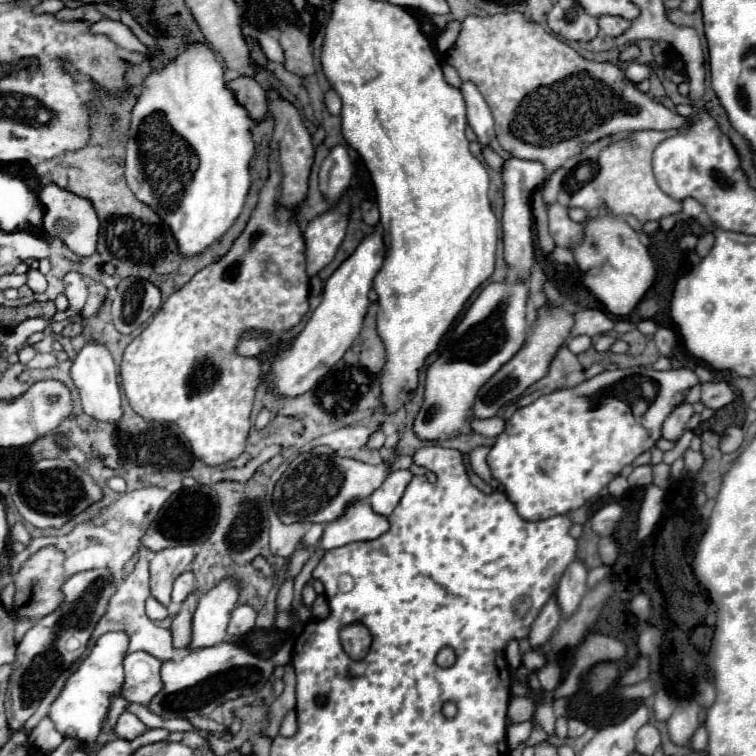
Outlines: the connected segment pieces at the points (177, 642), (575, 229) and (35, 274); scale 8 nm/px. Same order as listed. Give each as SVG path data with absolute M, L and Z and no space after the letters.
M191 593L179 607L177 615L173 617L173 625L171 625L171 633L173 633L173 645L175 647L187 647L191 641L191 617L193 611L197 607L197 599L195 593Z
M559 203L549 205L549 233L555 239L555 245L565 249L579 245L585 237L583 223L571 221L569 209L571 209L569 205L559 205Z
M29 269L29 271L27 271L27 287L29 287L33 293L43 293L45 287L47 287L45 275L43 275L39 269Z

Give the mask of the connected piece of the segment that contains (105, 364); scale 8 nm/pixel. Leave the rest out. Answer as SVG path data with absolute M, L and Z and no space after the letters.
M85 345L79 355L73 361L71 375L75 385L79 387L81 395L81 405L87 415L91 415L95 421L107 421L107 423L119 423L123 417L123 407L121 407L121 391L117 383L117 369L115 363L109 355L109 351L103 345Z

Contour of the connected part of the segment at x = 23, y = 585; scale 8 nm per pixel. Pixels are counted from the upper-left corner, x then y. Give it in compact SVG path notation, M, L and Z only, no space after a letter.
M47 547L41 549L39 553L35 553L19 571L17 575L17 595L15 595L15 609L13 609L13 617L17 615L25 615L31 617L33 621L37 621L39 617L45 617L47 613L51 613L51 609L55 609L55 605L59 605L59 601L63 601L63 593L61 593L61 585L63 585L63 553Z

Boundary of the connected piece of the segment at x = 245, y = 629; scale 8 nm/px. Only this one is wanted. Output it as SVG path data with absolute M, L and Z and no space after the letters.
M239 605L233 613L231 613L231 621L229 621L229 637L243 637L245 633L249 633L255 627L255 617L257 613L249 607L249 605Z

